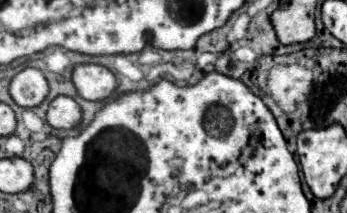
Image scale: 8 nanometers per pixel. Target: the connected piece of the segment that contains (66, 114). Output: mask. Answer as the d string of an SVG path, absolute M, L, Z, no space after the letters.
M58 95L56 99L52 99L46 113L46 121L54 129L70 129L80 123L80 117L82 117L80 105L66 95Z

